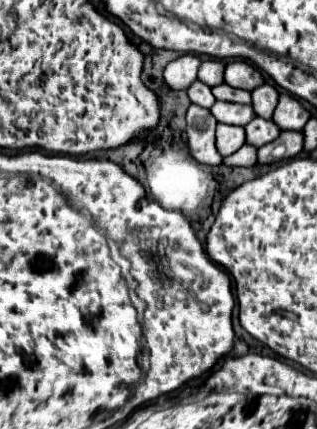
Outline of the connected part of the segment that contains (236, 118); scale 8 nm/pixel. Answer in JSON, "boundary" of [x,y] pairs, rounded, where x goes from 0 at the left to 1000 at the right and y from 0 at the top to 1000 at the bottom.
{"boundary":[[[678,238],[659,256],[685,284],[729,289],[729,294],[773,294],[804,275],[804,261],[792,247],[741,247],[722,238]]]}

